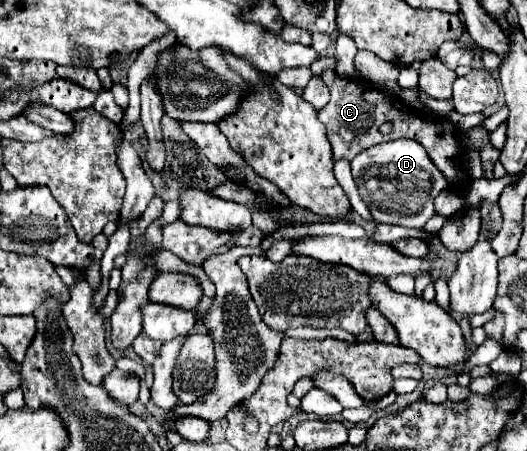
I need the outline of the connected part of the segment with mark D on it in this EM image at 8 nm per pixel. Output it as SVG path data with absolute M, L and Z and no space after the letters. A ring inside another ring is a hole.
M391 140L371 146L351 160L351 172L357 182L359 194L377 222L399 224L405 228L421 228L435 212L433 200L441 190L449 188L447 178L433 166L427 150L415 140ZM373 178L379 182L379 192L373 198Z

